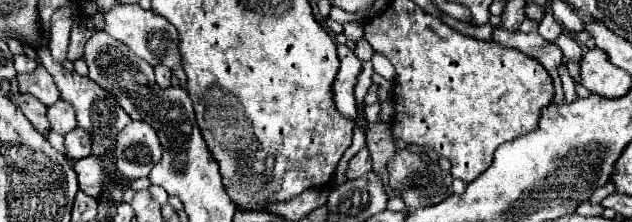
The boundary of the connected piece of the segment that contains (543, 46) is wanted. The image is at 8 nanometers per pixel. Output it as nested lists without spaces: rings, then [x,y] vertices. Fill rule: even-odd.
[[[494,30],[494,42],[508,46],[508,48],[514,48],[514,50],[520,50],[520,52],[536,58],[550,72],[550,76],[554,80],[554,88],[556,88],[554,104],[558,106],[558,104],[564,102],[562,82],[560,82],[560,76],[558,76],[558,64],[562,60],[562,50],[556,44],[544,40],[536,32],[524,34],[524,32],[510,32],[510,30]]]

